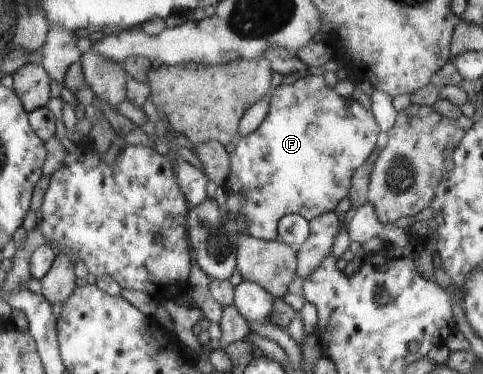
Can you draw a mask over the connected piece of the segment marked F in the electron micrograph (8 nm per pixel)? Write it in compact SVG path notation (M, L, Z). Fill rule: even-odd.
M304 74L303 76L296 77L294 79L286 80L283 84L279 85L269 96L269 113L265 117L265 121L261 123L260 127L251 135L241 137L235 150L230 153L232 167L231 173L228 175L228 180L224 184L224 188L229 195L241 193L243 195L243 208L241 211L242 218L245 220L245 229L249 236L259 240L277 240L278 239L278 223L285 217L285 215L303 214L305 221L309 222L319 215L329 213L337 208L337 205L341 203L345 197L349 194L351 188L351 179L357 168L361 167L369 155L373 153L375 149L375 141L377 141L377 135L379 135L379 125L375 123L371 111L367 111L365 107L361 107L357 101L354 101L352 97L345 98L340 97L335 93L333 88L329 88L323 76L311 76Z

